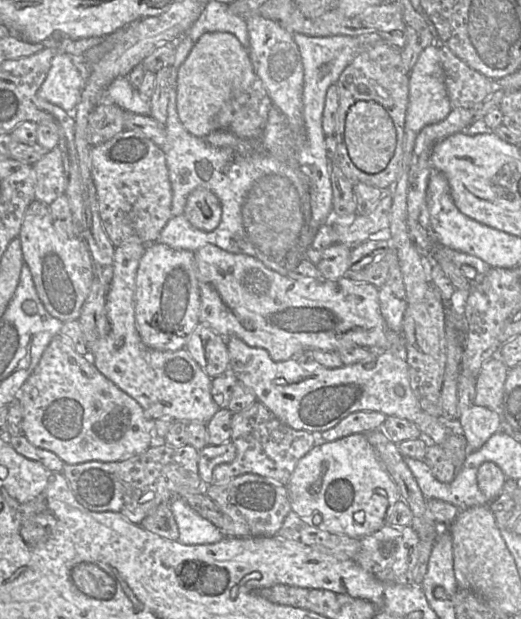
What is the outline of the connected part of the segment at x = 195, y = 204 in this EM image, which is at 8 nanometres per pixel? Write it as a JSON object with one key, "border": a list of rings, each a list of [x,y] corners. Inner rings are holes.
{"border":[[[197,188],[188,196],[183,216],[193,227],[211,232],[221,221],[220,201],[210,190]]]}

